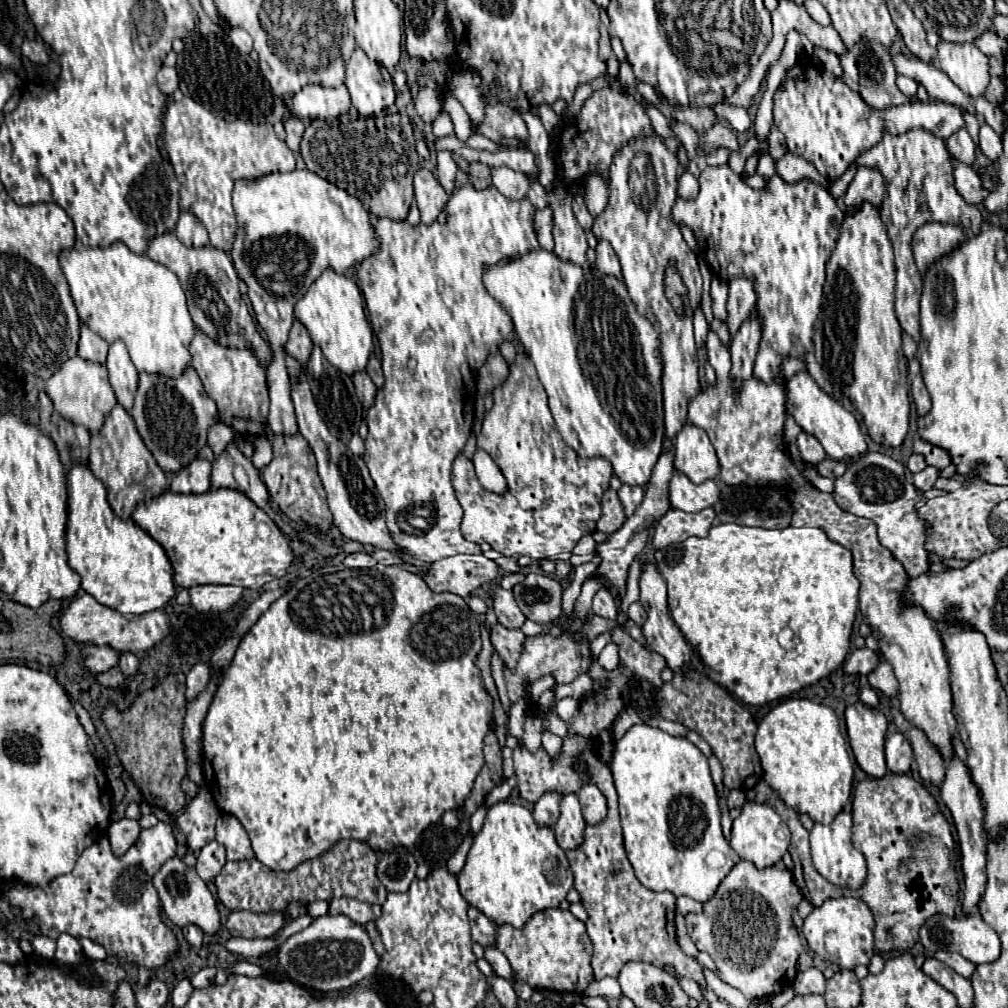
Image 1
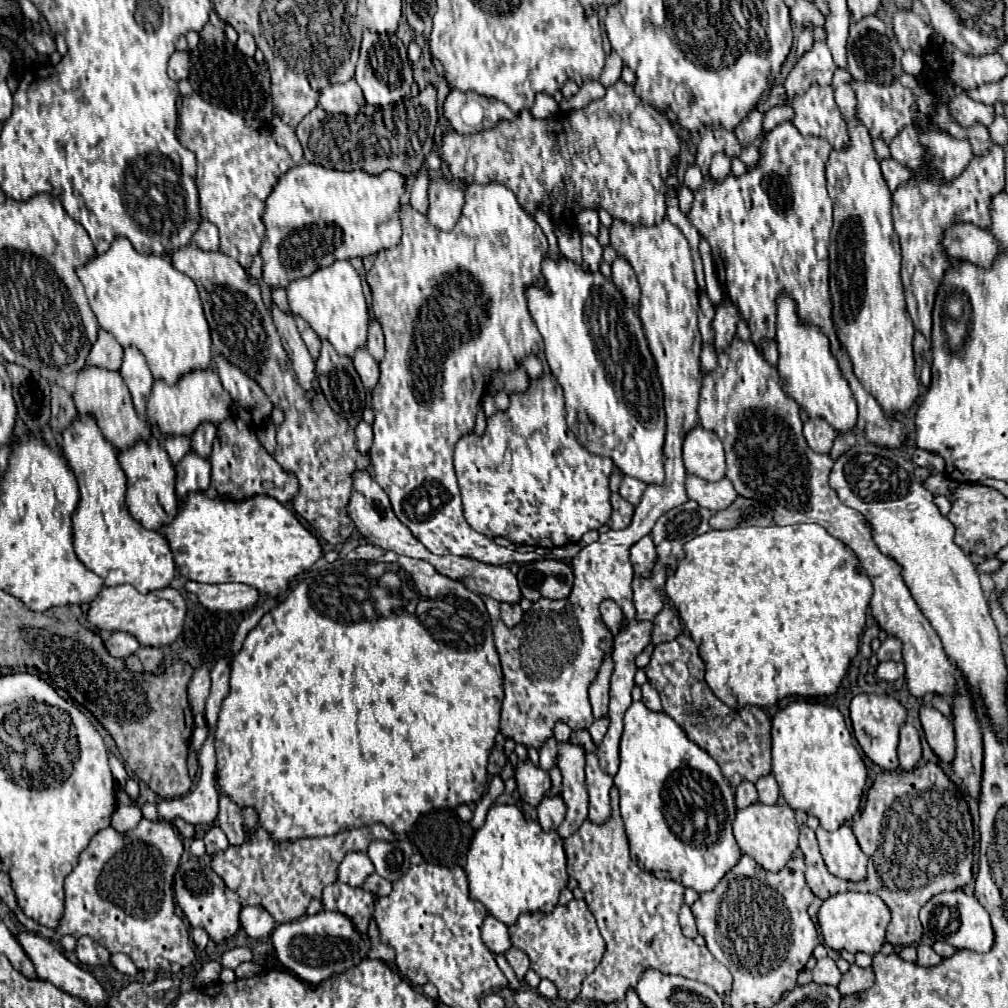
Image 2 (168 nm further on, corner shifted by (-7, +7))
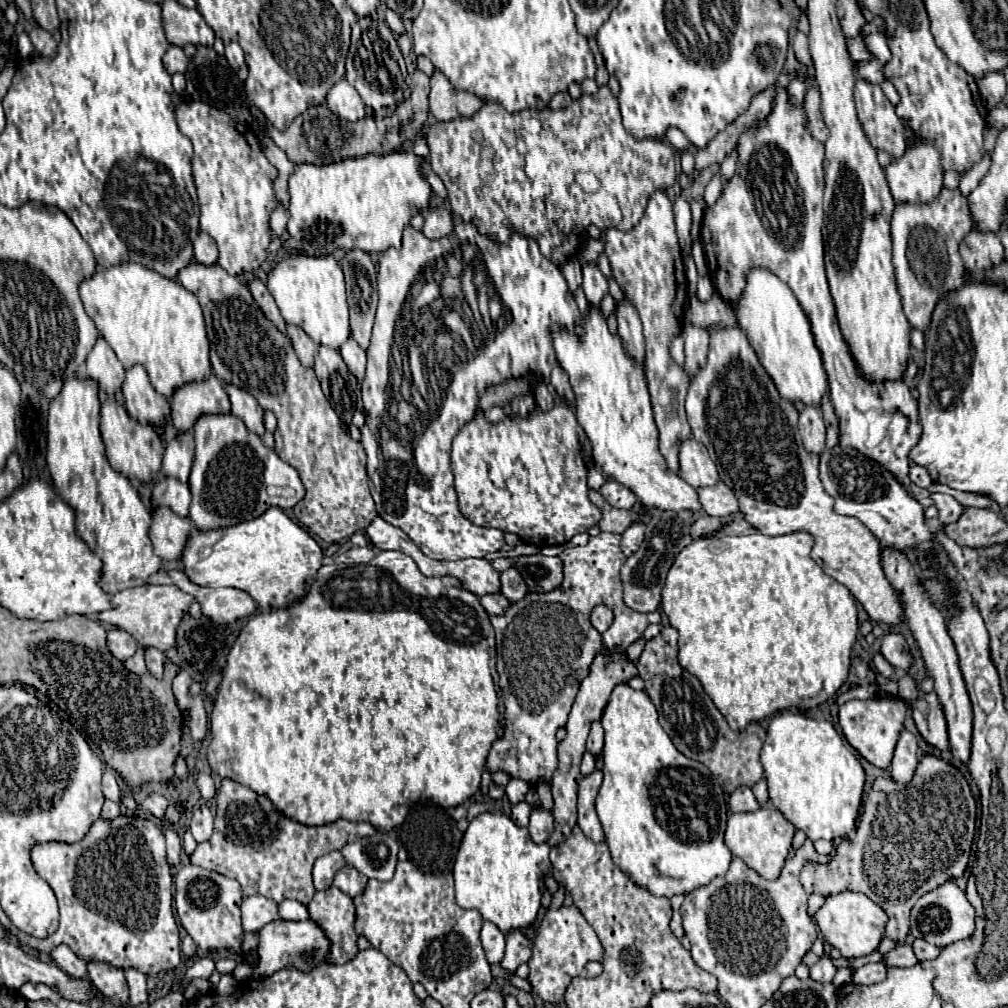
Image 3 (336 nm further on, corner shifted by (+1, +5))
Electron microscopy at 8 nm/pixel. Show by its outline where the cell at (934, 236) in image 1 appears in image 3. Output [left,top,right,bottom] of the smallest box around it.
[960,230,1004,274]

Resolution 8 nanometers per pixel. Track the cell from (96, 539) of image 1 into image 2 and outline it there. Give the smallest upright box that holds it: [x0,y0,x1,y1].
[62,414,174,592]

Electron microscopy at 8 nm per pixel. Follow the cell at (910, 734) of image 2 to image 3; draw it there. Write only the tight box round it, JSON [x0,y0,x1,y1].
[890,730,918,782]

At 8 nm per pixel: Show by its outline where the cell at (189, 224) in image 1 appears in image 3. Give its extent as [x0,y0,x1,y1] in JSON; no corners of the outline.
[194,232,218,264]

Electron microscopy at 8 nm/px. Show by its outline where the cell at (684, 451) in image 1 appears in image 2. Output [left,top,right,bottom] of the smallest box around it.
[684,426,726,482]

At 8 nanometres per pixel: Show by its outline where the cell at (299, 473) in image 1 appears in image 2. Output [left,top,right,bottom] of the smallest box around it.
[170,244,372,544]

